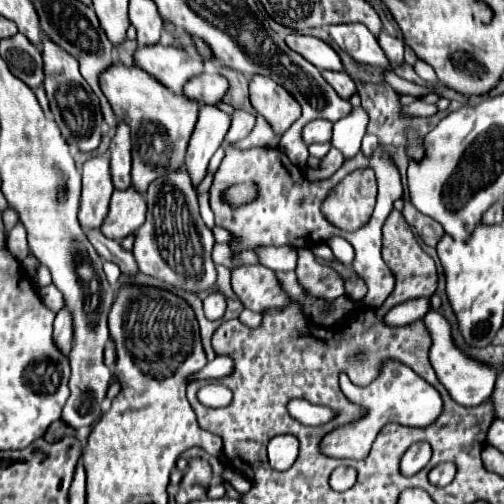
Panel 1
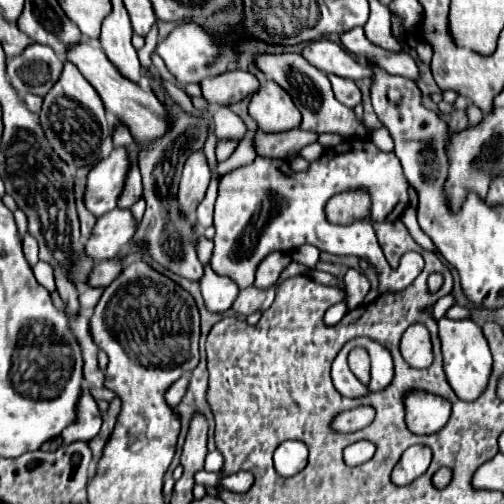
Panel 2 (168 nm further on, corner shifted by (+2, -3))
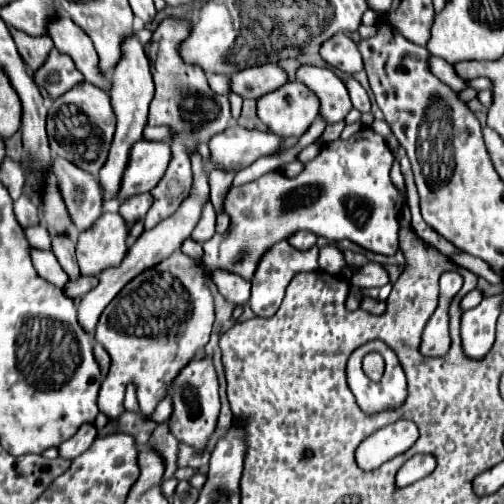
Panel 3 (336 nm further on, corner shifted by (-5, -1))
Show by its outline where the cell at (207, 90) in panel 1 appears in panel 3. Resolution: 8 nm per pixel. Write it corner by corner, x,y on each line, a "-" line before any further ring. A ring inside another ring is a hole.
279,63
249,67
231,77
231,89
243,99
259,99
287,83
287,73

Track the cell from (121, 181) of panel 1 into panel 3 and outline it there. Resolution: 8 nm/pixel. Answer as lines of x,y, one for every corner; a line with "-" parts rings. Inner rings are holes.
139,193
139,195
129,197
129,199
125,199
125,201
121,203
119,215
125,219
127,225
133,225
135,221
139,221
139,219
145,217
145,213
147,213
149,207
151,207
151,203
153,203
151,193

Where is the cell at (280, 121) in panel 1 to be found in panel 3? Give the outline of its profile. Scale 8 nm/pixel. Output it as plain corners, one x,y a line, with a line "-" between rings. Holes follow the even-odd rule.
289,81
257,101
257,115
275,135
301,137
319,115
319,97
301,81

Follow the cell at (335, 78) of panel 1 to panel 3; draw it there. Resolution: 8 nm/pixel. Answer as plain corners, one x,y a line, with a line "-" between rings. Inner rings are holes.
349,77
345,81
347,89
349,89
349,95
351,95
351,103
355,109
359,109
361,113
369,113
371,111
371,103
369,103
369,95
367,91
359,85
359,81
355,81
353,77

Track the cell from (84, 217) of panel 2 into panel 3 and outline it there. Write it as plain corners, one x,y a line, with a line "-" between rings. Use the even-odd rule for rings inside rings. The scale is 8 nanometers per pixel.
61,157
53,159
53,171
73,225
77,227
77,231
89,229
101,215
103,199
99,193
99,181
91,173

